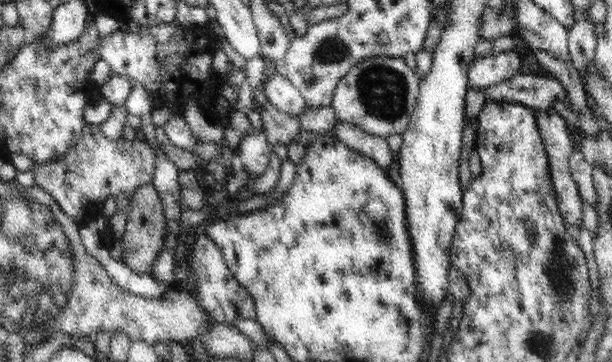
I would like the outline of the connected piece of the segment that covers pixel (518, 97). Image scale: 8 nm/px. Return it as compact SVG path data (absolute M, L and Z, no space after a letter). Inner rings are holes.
M514 74L512 78L500 81L485 89L487 102L522 104L533 110L552 111L554 101L564 102L568 110L572 103L566 88L556 77L533 74Z

